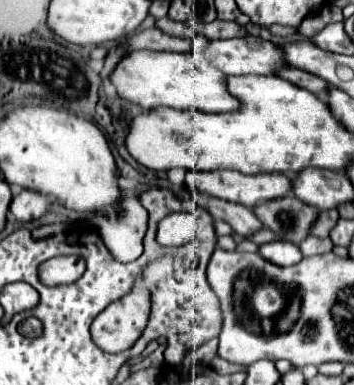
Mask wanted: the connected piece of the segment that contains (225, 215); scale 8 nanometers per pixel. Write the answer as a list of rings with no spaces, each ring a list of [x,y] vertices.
[[[210,198],[208,212],[214,216],[214,220],[228,222],[232,226],[232,230],[238,236],[242,236],[242,238],[250,238],[252,234],[256,234],[258,230],[262,230],[262,224],[254,216],[254,212],[250,208],[240,206],[240,204],[218,200],[218,198]]]

